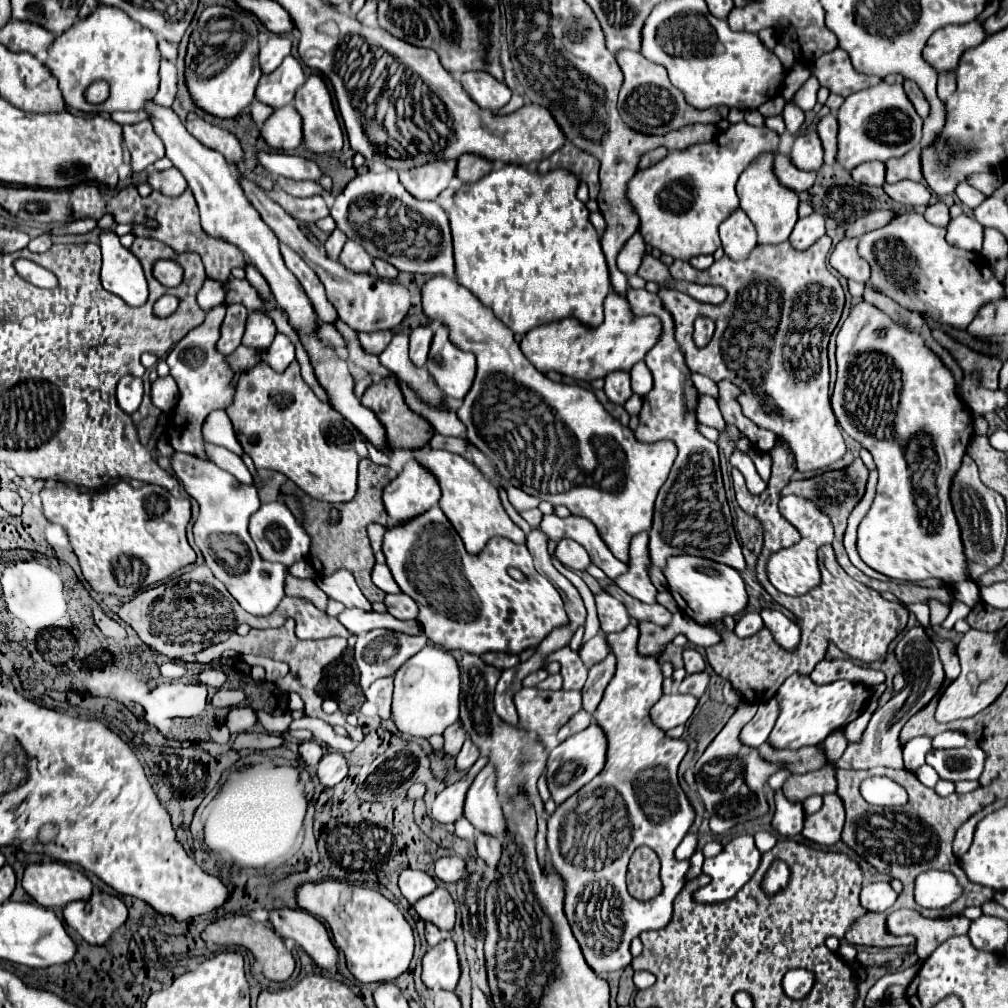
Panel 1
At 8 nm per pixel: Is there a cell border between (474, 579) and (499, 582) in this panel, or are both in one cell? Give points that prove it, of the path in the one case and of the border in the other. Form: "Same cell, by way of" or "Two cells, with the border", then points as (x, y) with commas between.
Same cell, by way of (487, 578)

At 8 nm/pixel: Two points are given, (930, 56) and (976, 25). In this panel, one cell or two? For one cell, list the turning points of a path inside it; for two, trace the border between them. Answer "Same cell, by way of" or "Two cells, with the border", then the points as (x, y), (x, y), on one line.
Same cell, by way of (953, 40)

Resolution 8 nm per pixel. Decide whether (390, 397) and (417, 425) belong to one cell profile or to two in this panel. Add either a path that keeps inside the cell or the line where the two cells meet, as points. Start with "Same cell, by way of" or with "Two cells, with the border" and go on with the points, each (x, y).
Same cell, by way of (400, 414)

